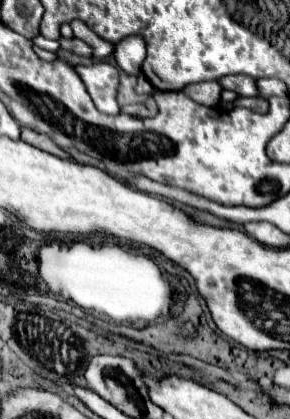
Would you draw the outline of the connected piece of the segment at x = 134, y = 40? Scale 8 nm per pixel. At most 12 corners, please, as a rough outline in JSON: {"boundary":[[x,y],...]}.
{"boundary":[[143,36],[115,44],[117,66],[139,76],[145,60]]}

